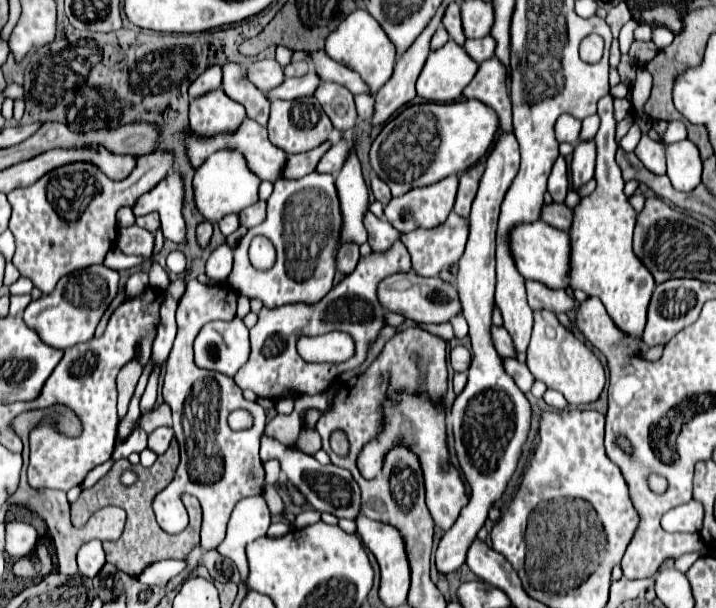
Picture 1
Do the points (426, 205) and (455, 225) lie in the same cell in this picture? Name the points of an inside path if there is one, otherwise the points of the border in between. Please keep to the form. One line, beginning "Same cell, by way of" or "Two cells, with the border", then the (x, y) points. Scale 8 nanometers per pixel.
Two cells, with the border (400, 234), (420, 228), (434, 229), (439, 227), (439, 225), (443, 225), (447, 217), (452, 213), (452, 210), (454, 210)

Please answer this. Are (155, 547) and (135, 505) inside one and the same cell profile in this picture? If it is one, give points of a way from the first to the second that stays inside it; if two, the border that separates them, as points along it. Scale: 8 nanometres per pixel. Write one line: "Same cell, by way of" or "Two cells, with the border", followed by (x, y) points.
Same cell, by way of (146, 526)

